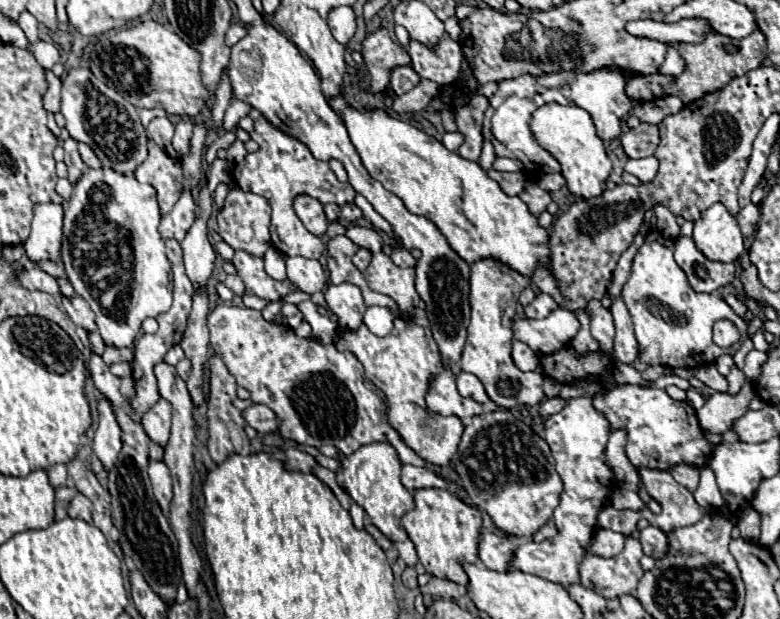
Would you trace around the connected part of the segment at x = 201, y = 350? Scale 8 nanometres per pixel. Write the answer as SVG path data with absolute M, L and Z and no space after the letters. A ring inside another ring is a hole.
M200 286L194 290L192 296L192 312L188 316L188 328L184 332L184 338L180 342L182 350L186 352L186 358L192 360L192 374L188 378L188 392L192 396L194 404L202 404L202 364L208 360L208 292L206 286Z

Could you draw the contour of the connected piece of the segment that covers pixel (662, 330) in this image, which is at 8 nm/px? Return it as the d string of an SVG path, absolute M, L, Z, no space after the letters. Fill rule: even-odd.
M656 230L648 232L644 246L634 258L632 274L624 284L622 298L634 322L640 360L650 366L662 364L670 368L696 368L700 364L714 362L714 358L722 354L734 354L736 348L724 350L712 340L712 324L722 318L732 320L738 330L744 332L742 340L748 334L748 324L722 298L692 290L686 274L674 260L674 240L664 238ZM680 318L684 318L684 322L680 322Z

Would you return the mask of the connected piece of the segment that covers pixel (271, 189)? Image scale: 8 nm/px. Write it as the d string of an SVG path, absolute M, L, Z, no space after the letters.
M264 117L254 123L254 130L250 133L252 140L260 144L260 148L246 156L242 164L234 168L234 180L242 190L250 190L254 194L264 196L272 206L272 226L269 227L271 243L286 256L304 256L304 258L320 258L320 254L304 254L304 228L300 218L296 216L292 202L300 194L308 194L318 198L323 205L352 204L354 202L354 188L346 182L338 182L336 174L330 170L328 162L316 160L310 150L294 136L284 134L282 130L274 128Z

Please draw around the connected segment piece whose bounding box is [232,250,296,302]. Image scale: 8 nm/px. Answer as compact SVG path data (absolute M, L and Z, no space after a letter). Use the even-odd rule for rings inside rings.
M236 250L232 264L236 266L238 276L242 278L244 286L246 286L246 294L250 294L250 296L258 296L262 300L276 302L296 290L296 286L288 278L286 280L270 278L264 270L264 258L252 256L244 250Z

